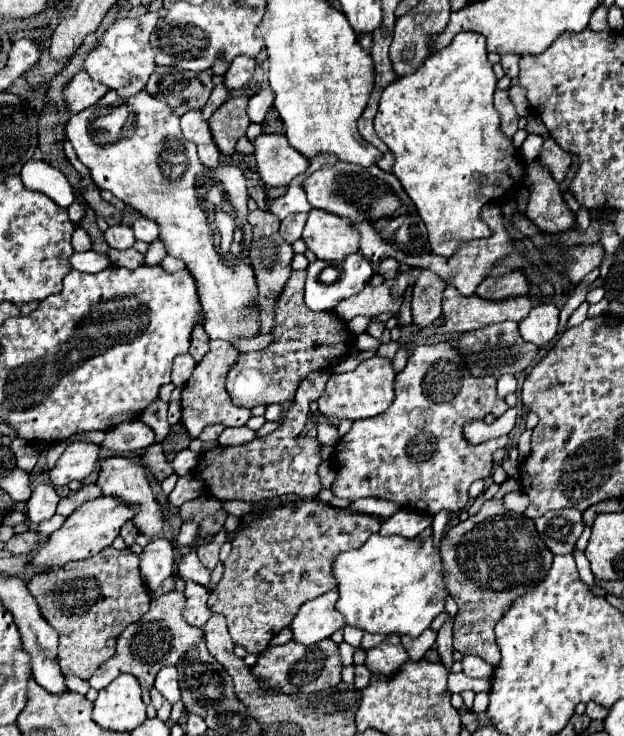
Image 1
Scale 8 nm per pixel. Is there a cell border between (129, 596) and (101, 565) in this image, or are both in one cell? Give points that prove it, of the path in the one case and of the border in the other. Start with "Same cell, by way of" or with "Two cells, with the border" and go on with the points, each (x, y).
Same cell, by way of (124, 590)

